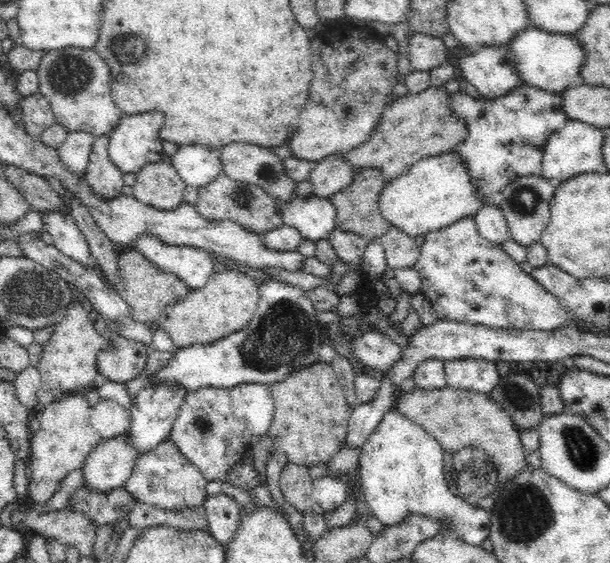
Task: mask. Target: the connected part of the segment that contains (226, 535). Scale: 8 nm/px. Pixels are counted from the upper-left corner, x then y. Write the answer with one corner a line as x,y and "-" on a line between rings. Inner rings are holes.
225,493
208,496
204,501
208,532
226,546
237,534
243,516
242,506

